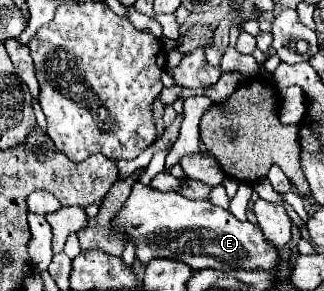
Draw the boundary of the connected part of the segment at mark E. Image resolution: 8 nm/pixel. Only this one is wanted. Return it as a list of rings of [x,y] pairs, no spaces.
[[[140,181],[132,185],[128,201],[112,219],[112,231],[122,233],[136,243],[136,259],[148,265],[156,257],[178,259],[192,269],[270,269],[278,259],[278,249],[270,245],[260,227],[248,221],[238,221],[230,211],[212,205],[210,201],[192,201],[176,191],[156,191]]]

